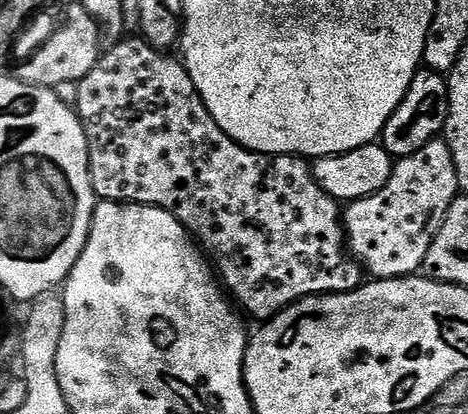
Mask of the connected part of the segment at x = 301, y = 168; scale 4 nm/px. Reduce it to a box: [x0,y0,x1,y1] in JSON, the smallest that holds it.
[76,39,364,323]

